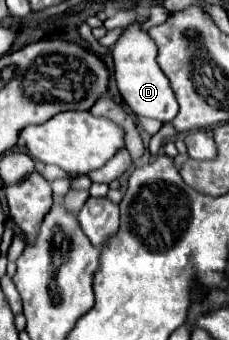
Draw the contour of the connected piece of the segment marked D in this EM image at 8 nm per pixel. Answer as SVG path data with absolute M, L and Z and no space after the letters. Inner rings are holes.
M133 24L133 26L125 28L125 32L121 34L121 38L117 40L117 44L113 48L115 80L121 90L123 100L137 116L155 118L161 124L167 124L167 122L171 122L171 118L177 116L179 108L177 108L175 94L169 86L169 80L163 74L163 70L159 68L155 58L157 58L157 46L155 46L155 42L151 42L149 34L141 30L141 24Z

